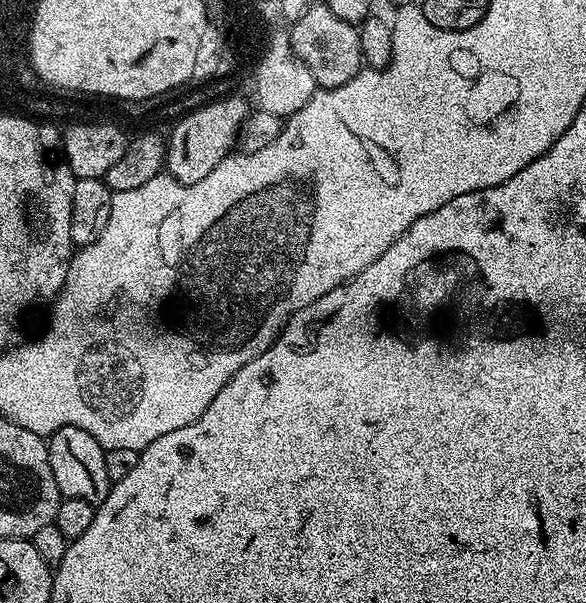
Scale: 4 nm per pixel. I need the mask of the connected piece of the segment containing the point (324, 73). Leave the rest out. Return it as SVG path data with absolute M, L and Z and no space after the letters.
M322 2L313 3L312 7L302 14L302 18L291 21L292 32L287 33L288 42L292 46L292 53L314 74L320 88L337 88L360 72L362 61L360 58L360 30L359 27L334 14Z

